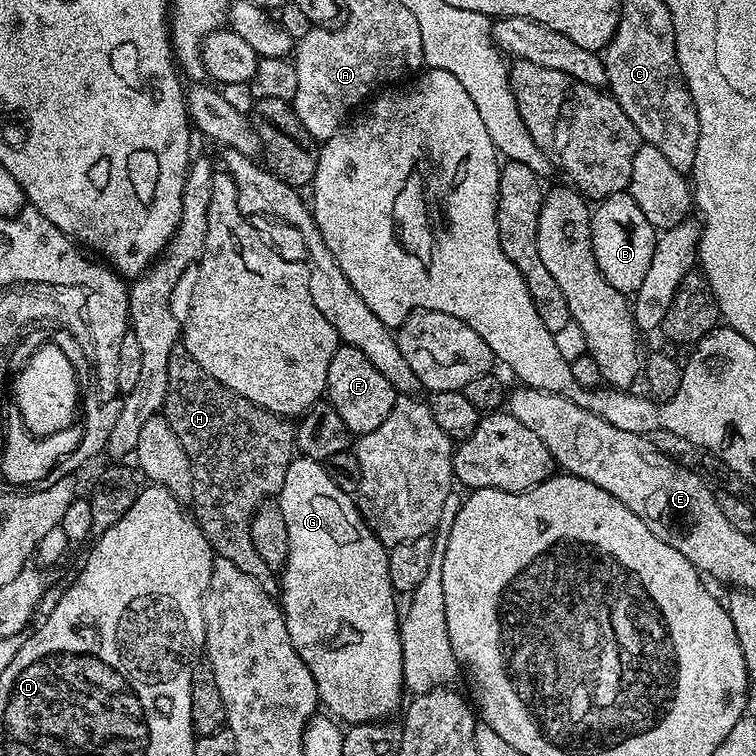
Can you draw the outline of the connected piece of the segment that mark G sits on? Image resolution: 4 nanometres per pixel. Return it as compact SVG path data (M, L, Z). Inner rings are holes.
M292 459L286 470L286 482L282 482L278 493L278 503L290 534L288 560L278 576L278 603L284 611L290 642L294 642L294 650L298 650L314 678L320 704L348 726L391 717L388 715L401 707L400 695L405 695L406 689L402 674L401 613L398 608L396 612L398 593L388 577L389 549L369 530L355 499L330 482L330 474L326 474L319 460Z

